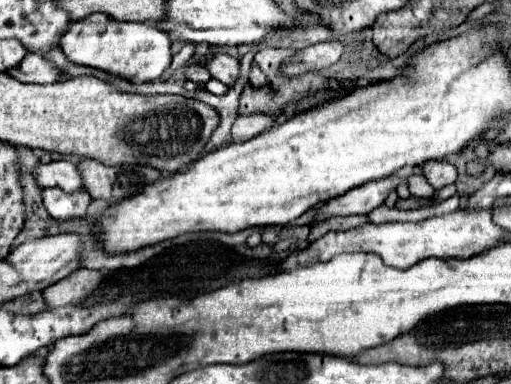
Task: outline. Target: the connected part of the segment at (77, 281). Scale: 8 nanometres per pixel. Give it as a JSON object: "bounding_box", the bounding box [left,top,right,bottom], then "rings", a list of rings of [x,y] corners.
{"bounding_box":[44,269,102,307],"rings":[[[78,269],[70,273],[66,279],[50,285],[44,291],[44,299],[48,307],[64,307],[68,303],[78,303],[94,293],[94,289],[102,283],[102,271],[94,269]]]}

